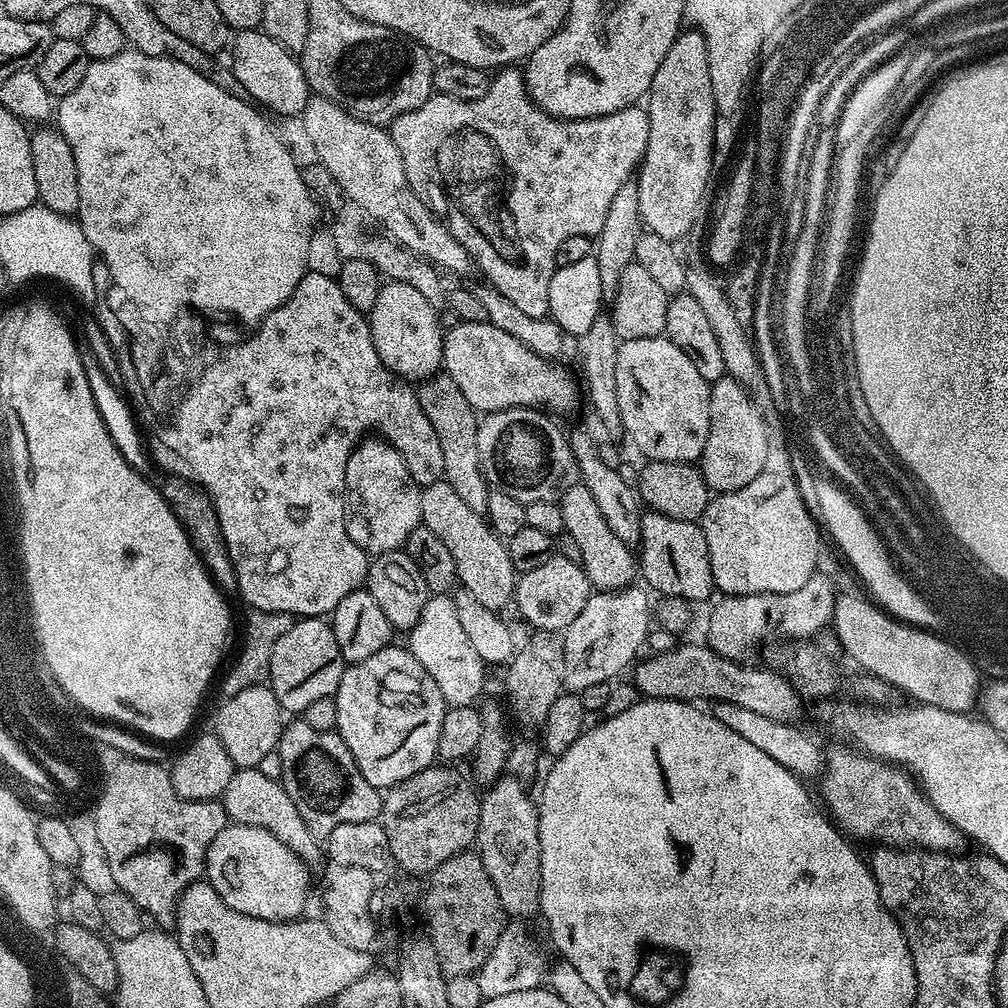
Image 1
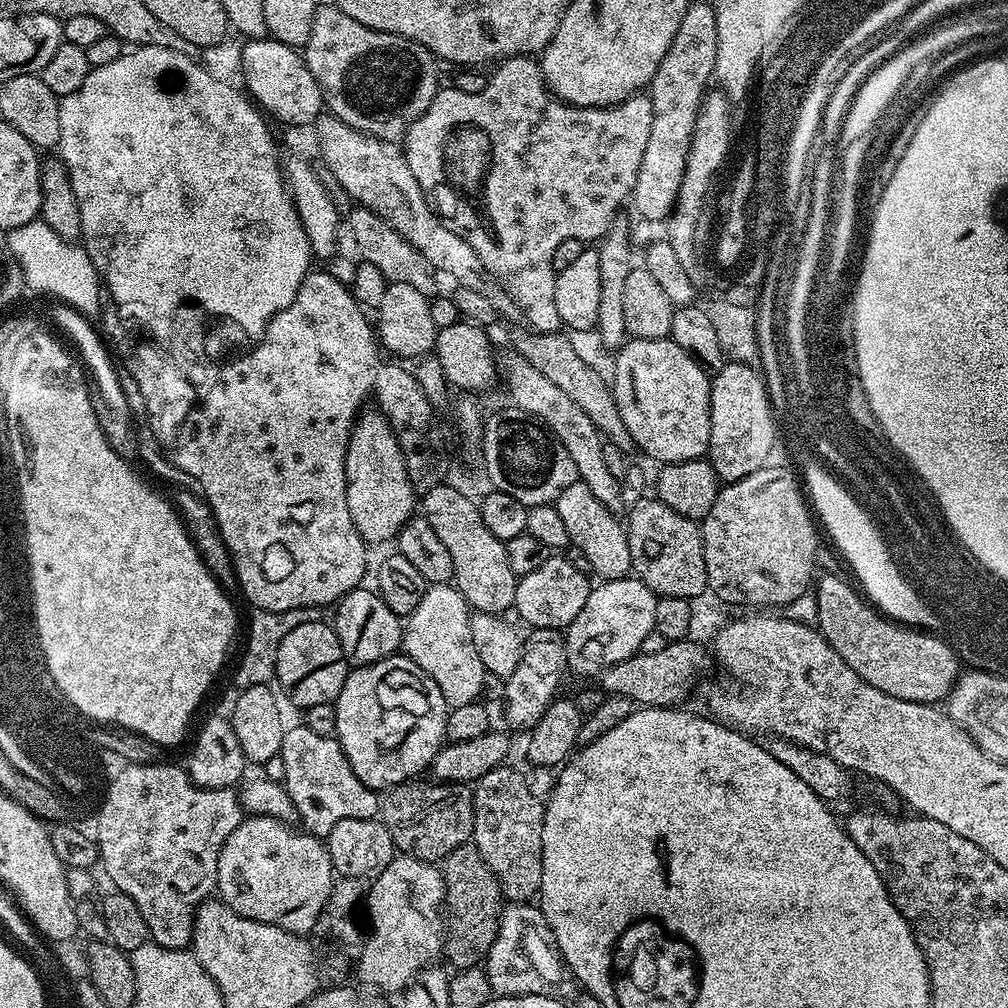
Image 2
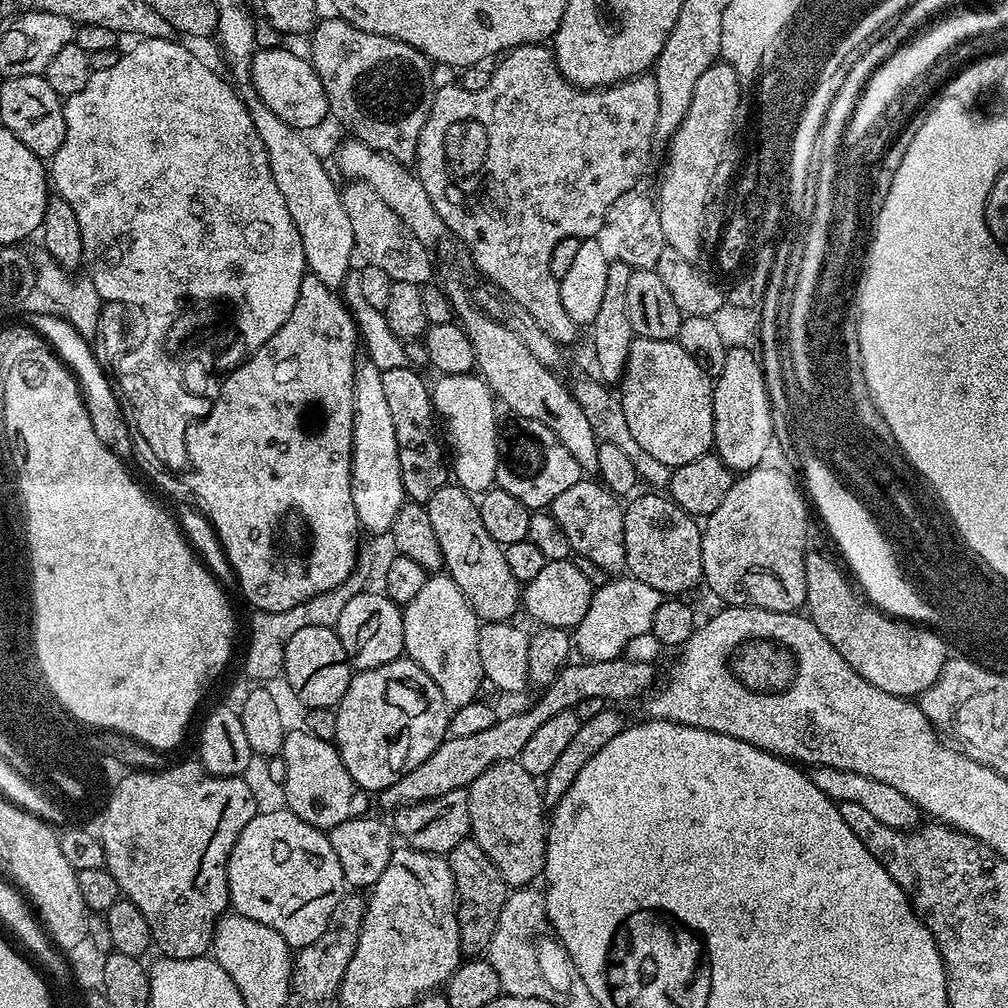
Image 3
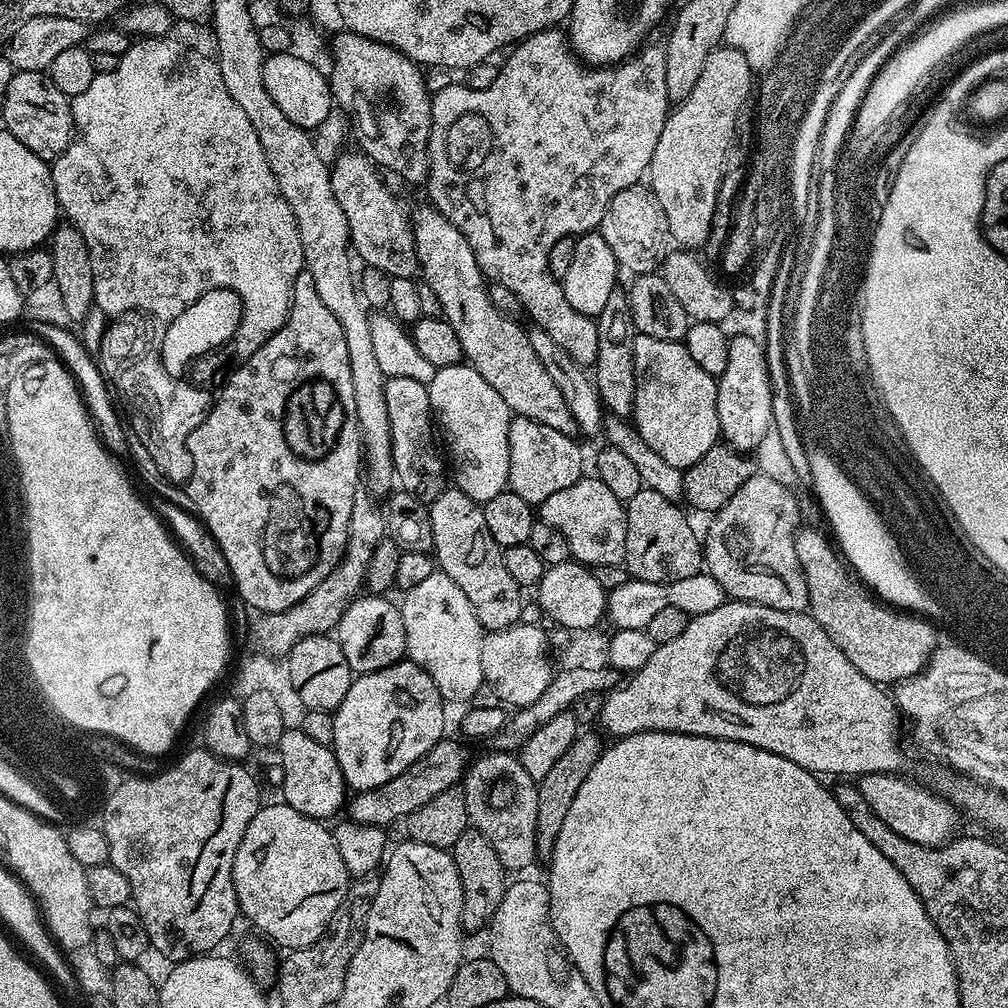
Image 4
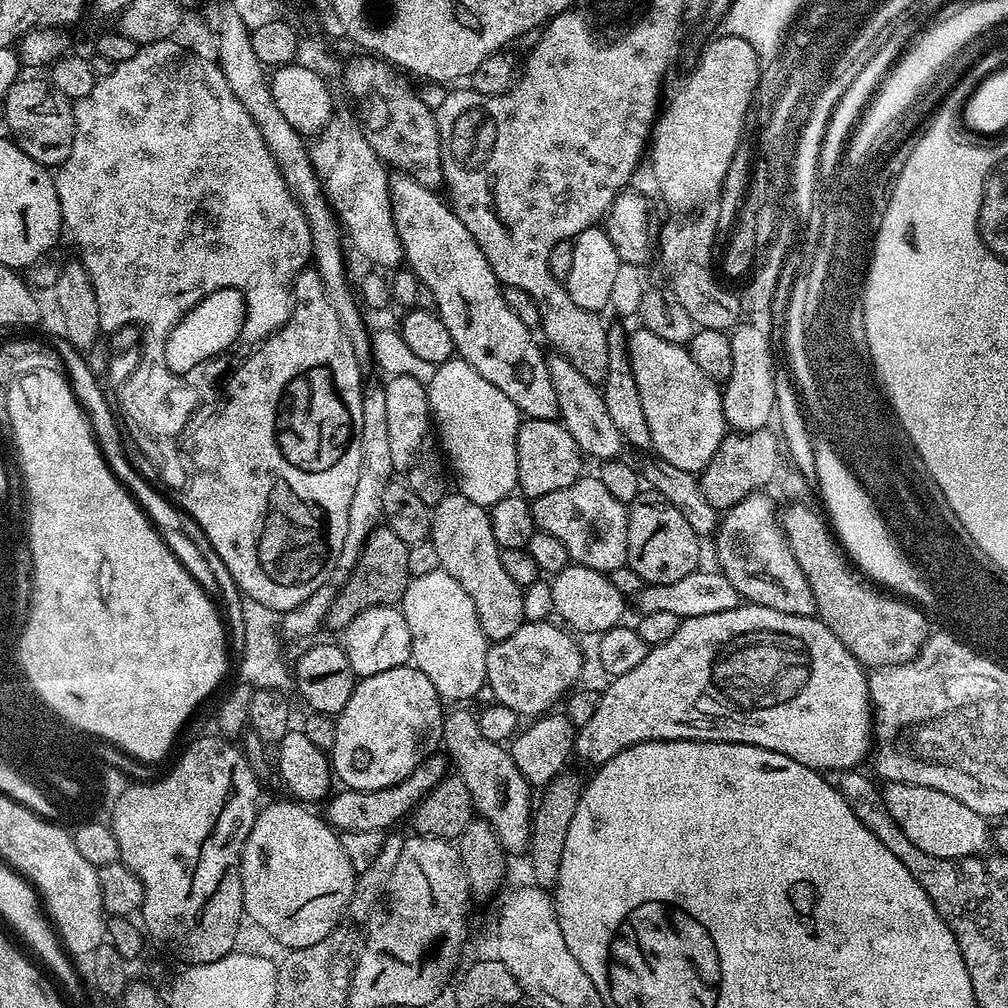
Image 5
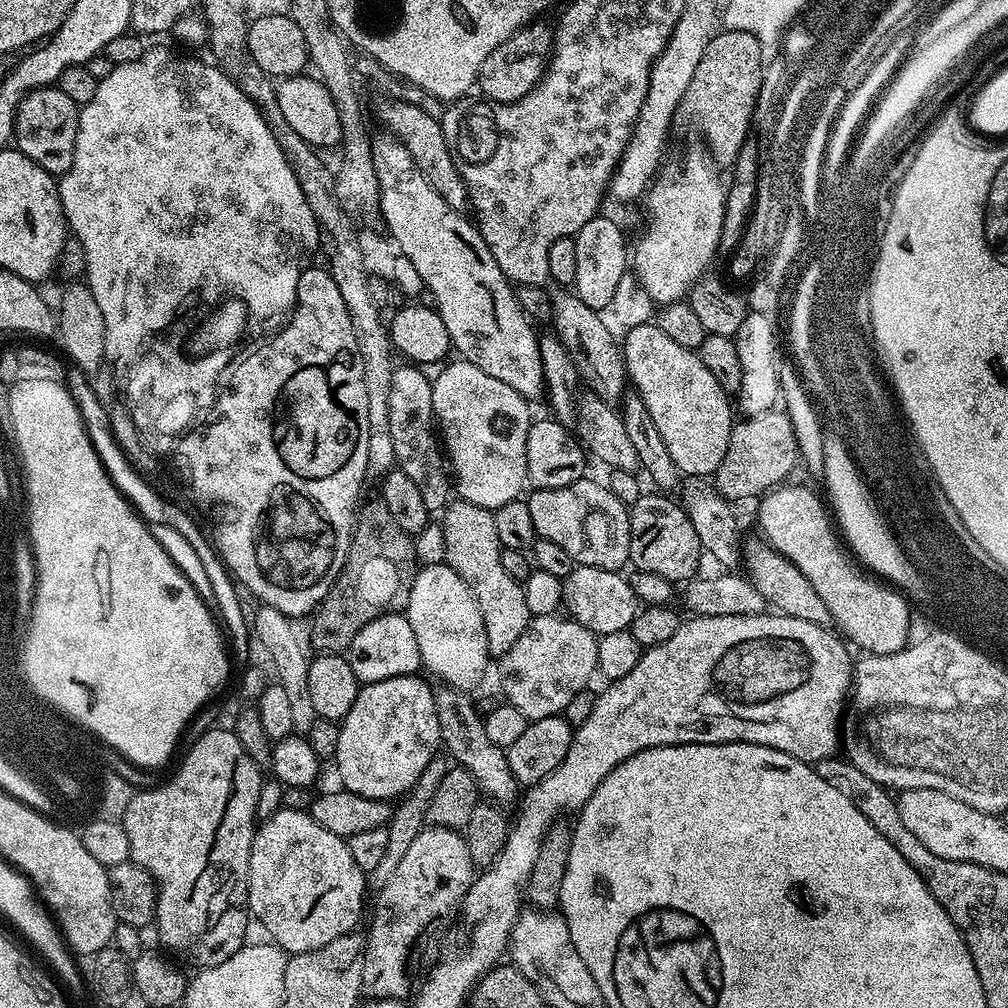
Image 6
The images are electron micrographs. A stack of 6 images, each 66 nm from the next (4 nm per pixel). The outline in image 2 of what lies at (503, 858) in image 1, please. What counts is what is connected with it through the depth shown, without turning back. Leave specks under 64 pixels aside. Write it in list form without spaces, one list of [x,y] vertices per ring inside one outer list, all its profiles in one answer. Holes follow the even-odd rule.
[[[503,764],[488,771],[473,787],[475,830],[472,842],[498,878],[505,901],[518,905],[531,901],[531,896],[533,899],[540,891],[545,801],[536,797],[522,773],[508,767]]]

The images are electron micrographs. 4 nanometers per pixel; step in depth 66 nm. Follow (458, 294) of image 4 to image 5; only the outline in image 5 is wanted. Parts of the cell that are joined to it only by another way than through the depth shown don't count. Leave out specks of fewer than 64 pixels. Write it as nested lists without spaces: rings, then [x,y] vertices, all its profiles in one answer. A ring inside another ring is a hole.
[[[393,171],[389,175],[389,194],[393,208],[394,226],[397,227],[398,238],[404,248],[404,260],[410,271],[430,295],[436,299],[435,311],[442,318],[446,330],[450,330],[450,338],[454,342],[459,359],[465,360],[486,382],[498,386],[514,406],[518,406],[521,417],[530,420],[554,420],[560,415],[558,410],[558,394],[554,394],[554,386],[550,382],[548,362],[545,353],[540,353],[536,345],[533,329],[527,328],[520,321],[518,314],[508,307],[504,297],[504,288],[494,274],[490,262],[486,262],[486,254],[474,242],[474,233],[462,226],[459,218],[452,213],[451,207],[443,199],[436,197],[431,188],[422,186],[407,172]]]

